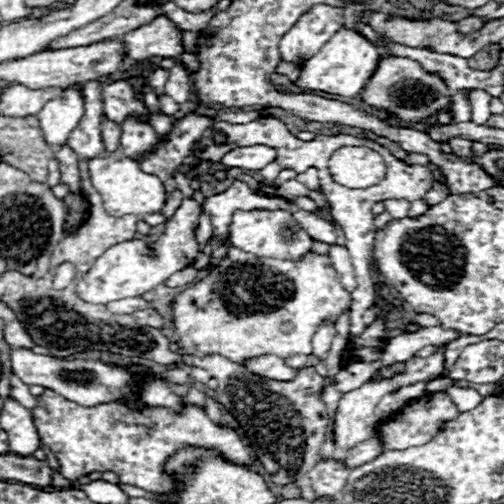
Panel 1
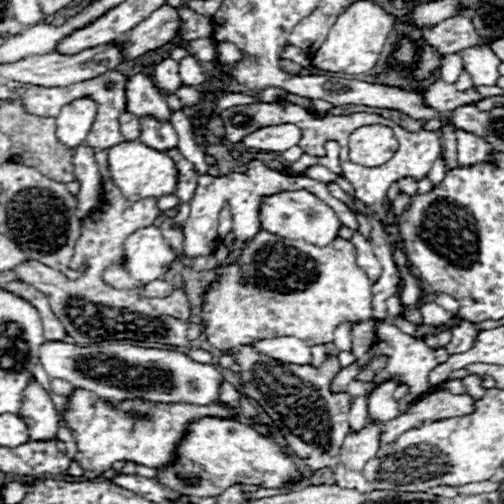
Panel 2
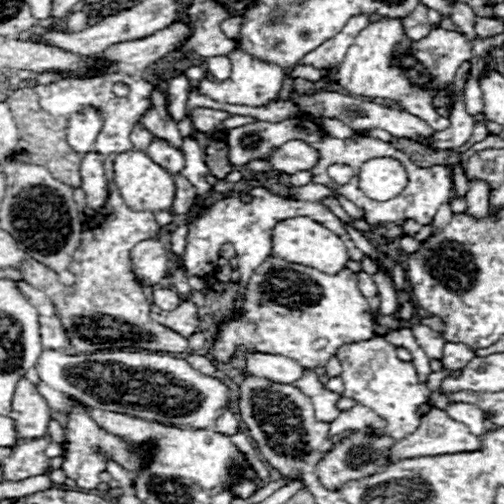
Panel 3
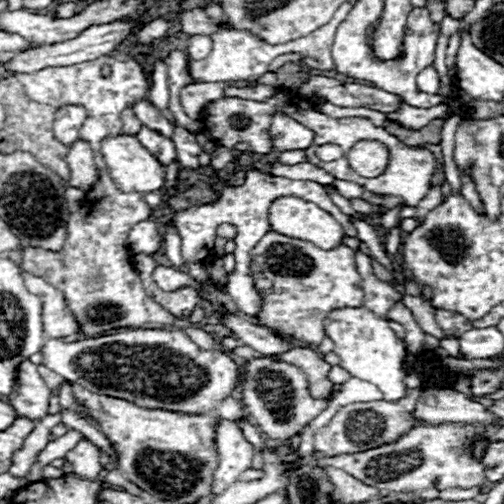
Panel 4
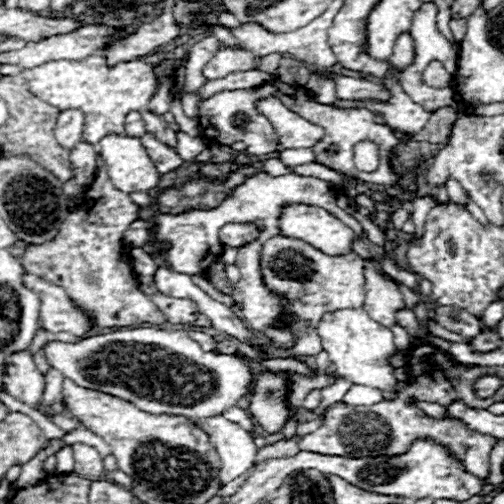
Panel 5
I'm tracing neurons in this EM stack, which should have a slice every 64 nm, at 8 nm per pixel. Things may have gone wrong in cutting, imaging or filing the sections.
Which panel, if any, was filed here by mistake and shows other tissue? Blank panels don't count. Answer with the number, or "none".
none

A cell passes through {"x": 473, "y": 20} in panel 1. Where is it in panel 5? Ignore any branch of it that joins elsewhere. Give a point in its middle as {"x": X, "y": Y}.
{"x": 465, "y": 4}

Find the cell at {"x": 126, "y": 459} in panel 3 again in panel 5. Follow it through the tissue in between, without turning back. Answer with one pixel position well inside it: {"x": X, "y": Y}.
{"x": 88, "y": 462}

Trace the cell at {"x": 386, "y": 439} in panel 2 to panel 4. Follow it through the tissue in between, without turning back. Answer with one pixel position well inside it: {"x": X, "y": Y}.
{"x": 435, "y": 406}

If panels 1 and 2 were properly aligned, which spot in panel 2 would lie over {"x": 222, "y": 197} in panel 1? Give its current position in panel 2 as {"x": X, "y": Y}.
{"x": 242, "y": 175}

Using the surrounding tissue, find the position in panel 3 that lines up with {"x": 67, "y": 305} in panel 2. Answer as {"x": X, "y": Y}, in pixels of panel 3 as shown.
{"x": 63, "y": 311}

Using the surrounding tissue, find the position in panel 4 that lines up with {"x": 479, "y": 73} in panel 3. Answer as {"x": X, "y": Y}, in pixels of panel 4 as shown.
{"x": 457, "y": 49}

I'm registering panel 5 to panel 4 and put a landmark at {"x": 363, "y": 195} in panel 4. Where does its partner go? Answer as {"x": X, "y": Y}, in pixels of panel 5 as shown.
{"x": 365, "y": 195}

